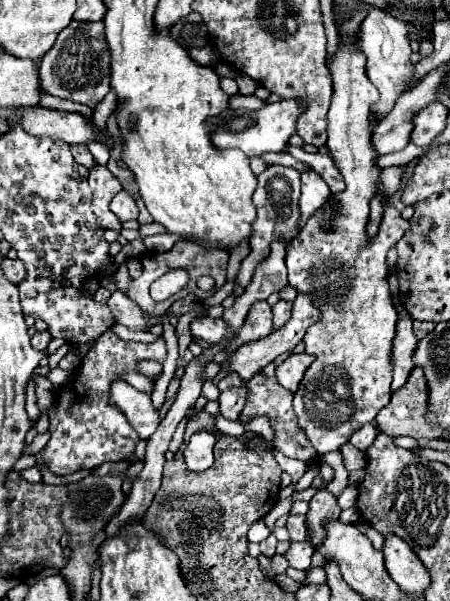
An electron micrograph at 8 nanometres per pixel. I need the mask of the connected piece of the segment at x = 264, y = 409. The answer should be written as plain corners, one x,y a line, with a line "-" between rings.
231,371
221,383
219,383
219,389
225,391
229,387
245,387
247,389
247,401
245,401
245,407
241,411
241,417
239,421
245,425
249,423
251,419
259,417
259,415
267,415
269,417
269,423
271,423
271,429
275,433
275,449
281,451
283,455
287,457
293,457
293,459
301,459
301,461
311,461
311,459
317,459
319,453
315,451
315,447
311,445
311,441
307,439
307,435
299,429
297,425
297,417
293,413
293,393
287,391
287,389
281,389
281,385
277,385
277,379
269,379
267,375
263,373
257,373
253,375
253,379
245,381
241,379
235,371

